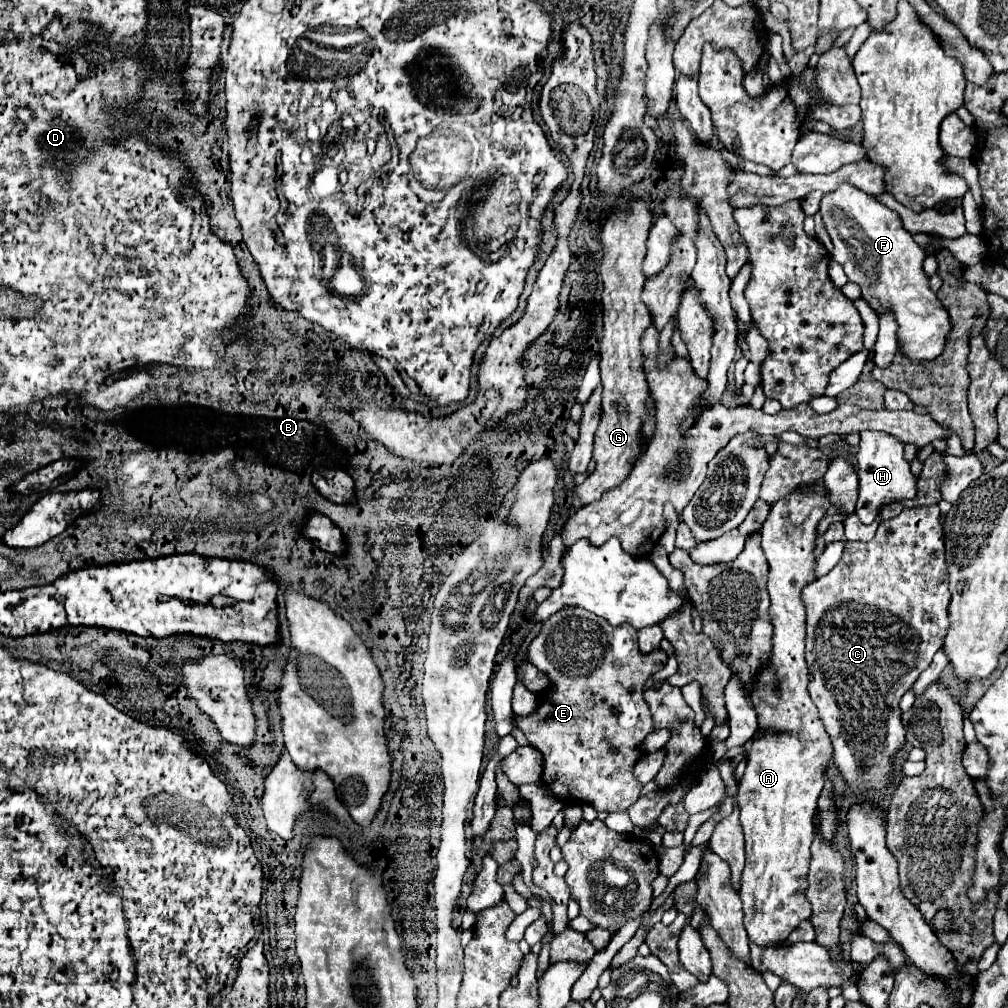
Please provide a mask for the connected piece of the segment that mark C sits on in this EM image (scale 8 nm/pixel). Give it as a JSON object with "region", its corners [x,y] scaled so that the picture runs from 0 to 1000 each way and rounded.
{"region":[[[911,502],[911,504],[897,504],[891,512],[873,518],[869,532],[863,538],[839,538],[837,552],[833,558],[817,571],[812,575],[804,577],[796,585],[796,595],[800,599],[800,659],[802,659],[802,669],[804,669],[804,679],[802,687],[812,702],[812,708],[819,720],[819,726],[825,732],[827,740],[827,758],[833,762],[837,774],[845,780],[845,786],[853,786],[859,782],[865,784],[875,784],[885,770],[883,764],[883,750],[897,738],[897,722],[893,716],[893,702],[891,696],[897,687],[905,683],[909,673],[923,661],[925,651],[935,643],[937,631],[940,627],[940,597],[942,597],[942,587],[940,587],[940,567],[938,567],[938,558],[937,558],[937,530],[935,530],[935,520],[933,520],[933,506],[931,502]]]}

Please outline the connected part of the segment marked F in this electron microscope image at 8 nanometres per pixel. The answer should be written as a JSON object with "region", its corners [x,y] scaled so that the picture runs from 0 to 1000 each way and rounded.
{"region":[[[835,181],[833,187],[815,194],[813,212],[827,240],[825,256],[837,266],[841,278],[855,286],[855,296],[869,308],[885,306],[891,317],[891,339],[903,357],[927,357],[937,347],[938,331],[942,329],[940,310],[921,284],[915,270],[919,256],[917,248],[905,238],[905,232],[895,224],[891,210],[877,204],[869,194],[849,188]]]}

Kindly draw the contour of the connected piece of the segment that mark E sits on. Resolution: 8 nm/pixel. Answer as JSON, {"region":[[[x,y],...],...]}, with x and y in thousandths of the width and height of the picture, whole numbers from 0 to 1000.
{"region":[[[558,603],[552,609],[548,609],[548,613],[538,617],[536,629],[526,637],[524,655],[536,667],[542,669],[546,681],[544,681],[544,685],[534,688],[534,702],[528,708],[524,708],[524,710],[512,708],[512,720],[522,728],[524,736],[540,748],[538,778],[542,778],[560,796],[579,796],[579,798],[587,798],[593,806],[603,806],[603,804],[607,806],[607,804],[623,804],[633,794],[633,790],[635,790],[637,780],[631,778],[627,762],[629,762],[631,754],[635,752],[635,738],[637,738],[637,734],[647,726],[647,710],[645,710],[643,698],[637,692],[637,687],[639,687],[641,675],[647,673],[661,659],[663,651],[661,651],[659,645],[653,645],[653,647],[647,647],[647,653],[641,653],[635,645],[631,645],[631,627],[633,625],[627,625],[627,621],[607,621],[607,619],[599,617],[599,613],[595,613],[595,611],[587,609],[587,607],[581,607],[579,603]]]}

